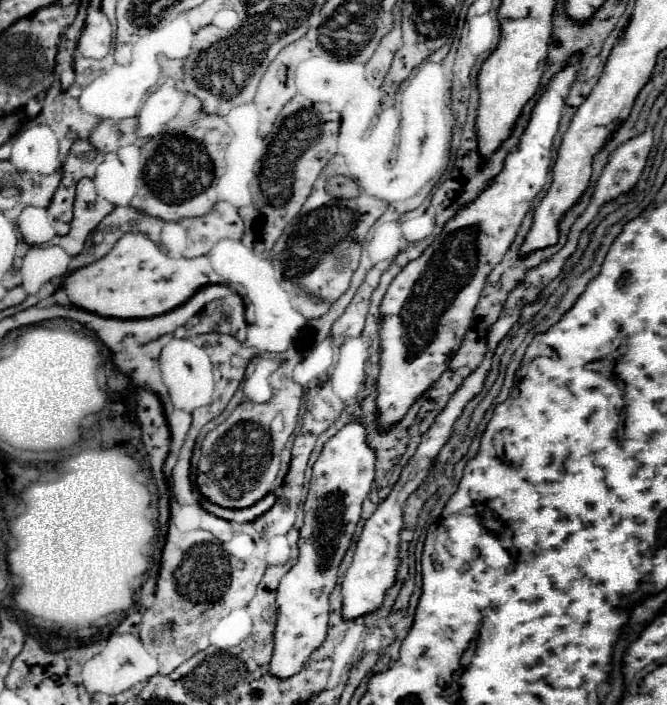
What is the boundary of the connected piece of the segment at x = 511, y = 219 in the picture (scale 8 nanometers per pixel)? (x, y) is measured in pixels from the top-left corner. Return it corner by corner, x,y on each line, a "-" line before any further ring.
572,57
570,63
566,65
566,69
560,71
548,83
544,95
538,99
538,103
532,111
532,119
530,119
524,135
520,137
518,149
506,157
504,171
494,179
494,183
474,203
460,209
460,213
444,225
438,239
428,249
424,249
424,253
418,259
410,261
390,283
390,287
382,299
382,305
380,305
380,317
382,317
382,321
380,321
380,375
378,375
376,405
378,405
378,429
382,429
382,433
386,433
386,429
390,429
390,425
396,425
398,421
402,421
402,417
408,413
410,405
414,405
414,401
418,397
422,397
422,393
426,389
430,389
430,385
434,385
434,381
438,381
438,377
446,371
450,357
458,351
458,345
462,345
462,337
464,337
466,329
470,327
472,313
474,313
474,307
478,303
478,297
480,297
480,291
484,287
488,273
494,269
496,263
502,261
502,257
510,249
524,215
528,213
534,197
542,191
542,187
546,183
546,177
550,171
550,161
552,161
552,141
554,141
554,135
558,131
558,123
562,117
564,97
568,95
568,89
576,79
576,65
578,65
578,57

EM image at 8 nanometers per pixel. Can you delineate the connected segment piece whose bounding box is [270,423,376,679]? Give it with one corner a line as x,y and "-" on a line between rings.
350,423
330,437
322,455
314,463
310,493
304,503
304,527
300,529
298,563
282,577
276,591
278,625
274,635
274,653
270,675
288,679
300,673
310,653
326,639
328,629
328,597
336,587
338,565
346,555
356,523
360,519
362,501
374,481
374,451
366,443
364,427

